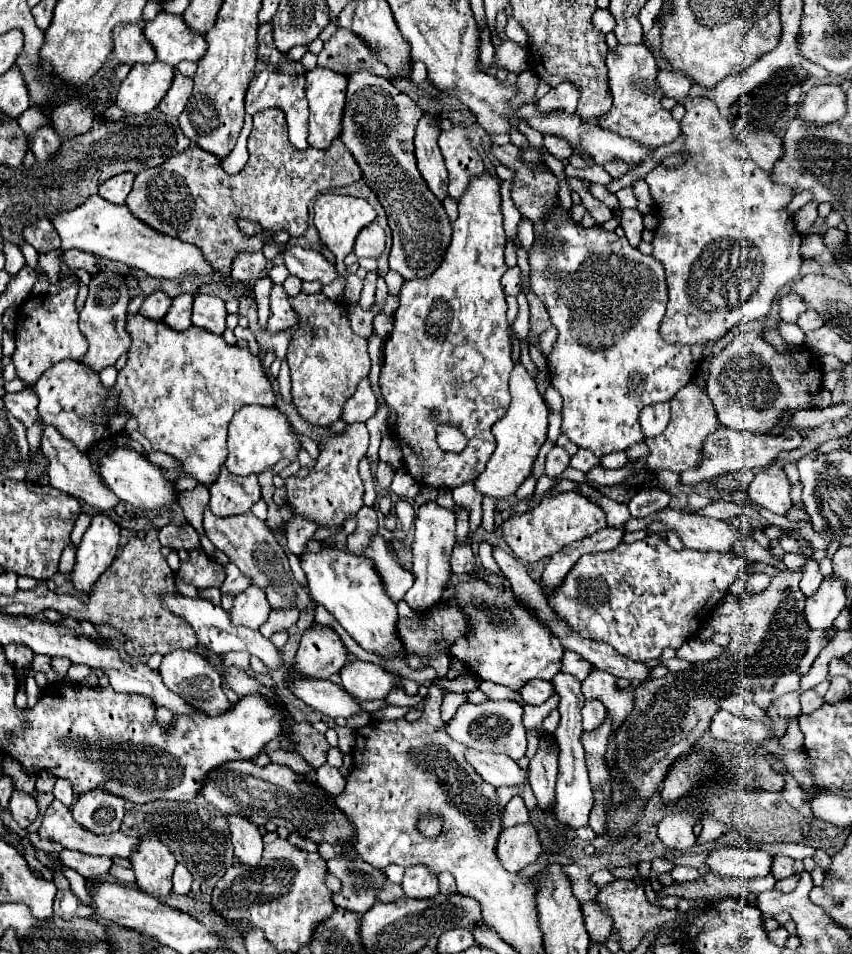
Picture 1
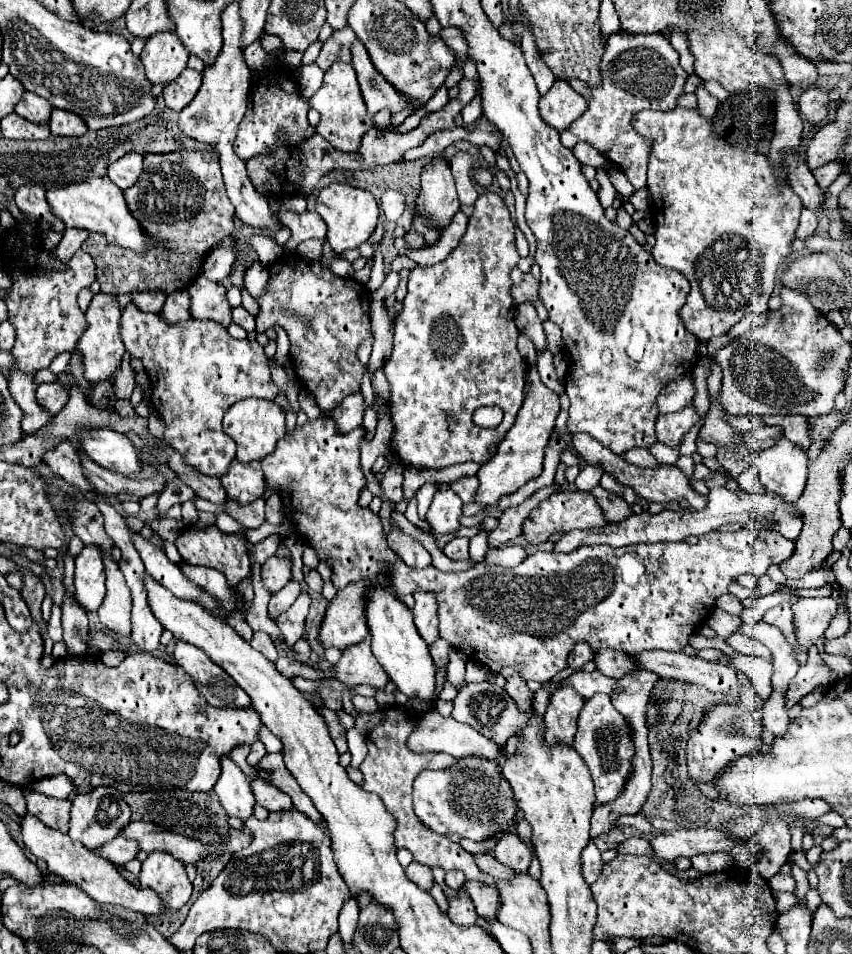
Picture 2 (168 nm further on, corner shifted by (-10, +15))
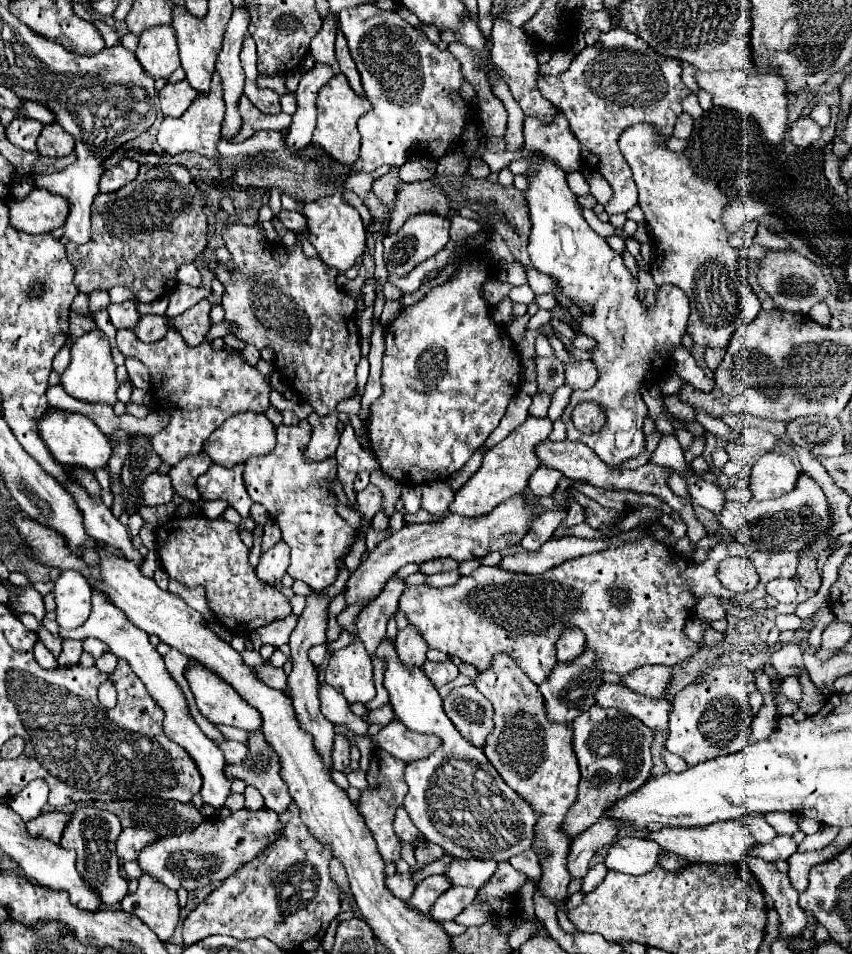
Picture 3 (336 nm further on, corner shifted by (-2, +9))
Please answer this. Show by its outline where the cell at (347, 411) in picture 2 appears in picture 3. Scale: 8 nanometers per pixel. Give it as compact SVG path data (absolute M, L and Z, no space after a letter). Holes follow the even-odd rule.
M311 413L307 419L311 423L311 441L305 447L305 459L321 461L321 459L333 457L339 445L337 413L327 417L319 417L317 413Z

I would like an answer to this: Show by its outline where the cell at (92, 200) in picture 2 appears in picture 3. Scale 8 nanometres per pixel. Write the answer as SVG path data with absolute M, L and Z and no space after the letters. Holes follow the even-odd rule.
M37 187L27 197L11 199L7 207L11 227L29 235L39 235L57 229L65 223L69 211L69 203L63 197L49 195L49 191Z

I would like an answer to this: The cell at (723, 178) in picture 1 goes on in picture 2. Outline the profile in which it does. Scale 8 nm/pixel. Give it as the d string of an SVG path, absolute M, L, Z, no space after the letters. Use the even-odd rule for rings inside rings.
M677 107L673 109L671 113L653 113L653 111L641 111L633 117L633 127L647 139L653 141L653 149L651 149L651 155L649 155L649 173L647 173L647 187L651 189L653 193L653 215L655 215L655 239L657 243L653 245L653 257L659 265L663 267L669 267L669 269L675 269L679 273L683 273L689 283L691 283L691 293L685 301L685 305L681 307L681 313L679 313L679 319L681 323L685 325L685 329L695 335L699 341L709 341L711 337L715 335L725 335L737 321L741 321L745 315L753 313L753 315L759 315L759 313L765 313L769 307L767 307L767 301L769 297L773 295L773 287L775 287L775 273L779 269L779 265L791 255L791 243L797 239L795 231L799 227L799 215L801 215L801 199L797 197L797 193L793 193L793 187L783 181L781 177L777 177L773 173L773 165L769 161L769 157L765 155L755 155L751 151L747 151L745 147L741 145L733 145L733 143L727 143L725 139L721 139L711 121L707 117L701 115L699 107L697 109L683 109L683 107Z

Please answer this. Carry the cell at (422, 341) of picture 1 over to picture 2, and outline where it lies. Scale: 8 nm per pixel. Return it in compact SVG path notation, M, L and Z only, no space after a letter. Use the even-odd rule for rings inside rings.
M483 191L479 195L479 199L475 201L475 211L473 215L469 217L469 225L467 225L467 231L465 235L461 237L459 245L447 255L445 261L437 263L437 265L429 265L429 267L421 267L417 265L411 275L409 275L409 293L407 297L403 299L403 309L401 313L395 317L395 341L393 341L393 353L391 357L385 361L383 365L383 371L385 371L385 377L391 385L391 399L389 399L389 413L391 413L391 419L393 419L393 427L395 427L395 433L393 433L393 439L391 439L391 449L401 457L401 461L405 465L413 465L417 469L443 469L443 467L449 467L449 465L459 465L459 463L467 463L467 461L475 461L479 465L487 463L493 453L491 453L491 447L493 445L499 445L507 431L511 429L513 421L515 421L515 415L523 403L523 387L525 387L525 373L527 373L527 365L523 361L523 357L519 355L517 351L517 337L519 337L519 329L515 325L515 301L513 301L513 295L511 295L511 287L513 287L513 281L511 281L511 271L513 267L517 267L517 261L519 261L519 253L515 249L515 223L511 221L509 217L509 209L503 201L503 197L499 193L493 193L493 191ZM483 405L499 405L505 413L503 417L503 423L495 429L485 429L485 427L479 427L473 423L471 415L475 409L483 407Z

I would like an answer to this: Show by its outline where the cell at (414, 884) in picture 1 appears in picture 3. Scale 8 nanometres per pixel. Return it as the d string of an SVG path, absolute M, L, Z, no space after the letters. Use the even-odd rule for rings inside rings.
M395 873L395 875L391 875L391 877L385 879L385 885L401 901L407 901L413 895L413 891L415 891L415 883L411 881L411 875Z

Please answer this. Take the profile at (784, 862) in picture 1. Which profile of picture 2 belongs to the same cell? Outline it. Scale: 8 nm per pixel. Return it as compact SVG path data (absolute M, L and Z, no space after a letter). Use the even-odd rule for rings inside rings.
M783 821L765 823L757 831L755 839L765 849L765 857L761 857L761 861L757 861L755 869L765 879L769 879L771 875L775 875L779 871L779 867L787 861L787 857L791 853L791 833L789 833L789 827Z

